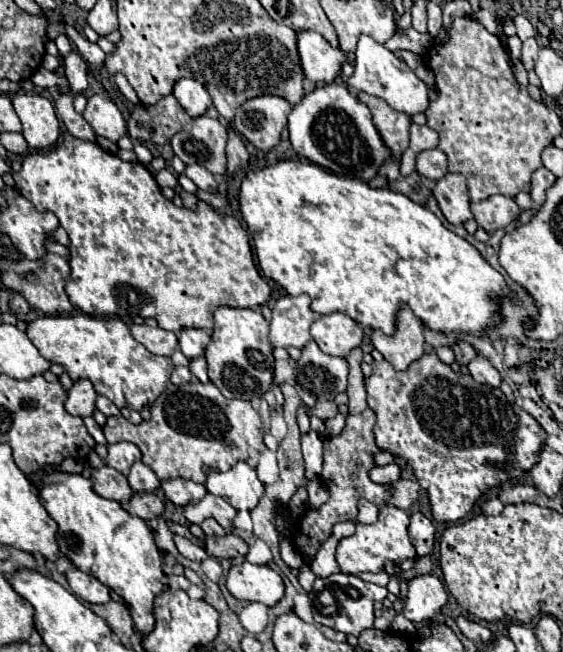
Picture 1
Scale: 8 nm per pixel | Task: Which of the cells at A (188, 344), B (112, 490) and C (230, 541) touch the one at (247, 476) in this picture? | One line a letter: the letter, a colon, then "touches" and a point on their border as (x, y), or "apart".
A: apart
B: apart
C: apart

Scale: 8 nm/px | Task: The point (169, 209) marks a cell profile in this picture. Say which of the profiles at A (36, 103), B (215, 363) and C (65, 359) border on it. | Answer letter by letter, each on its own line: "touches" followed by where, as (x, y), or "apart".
A: touches (50, 147)
B: touches (229, 306)
C: touches (96, 315)

